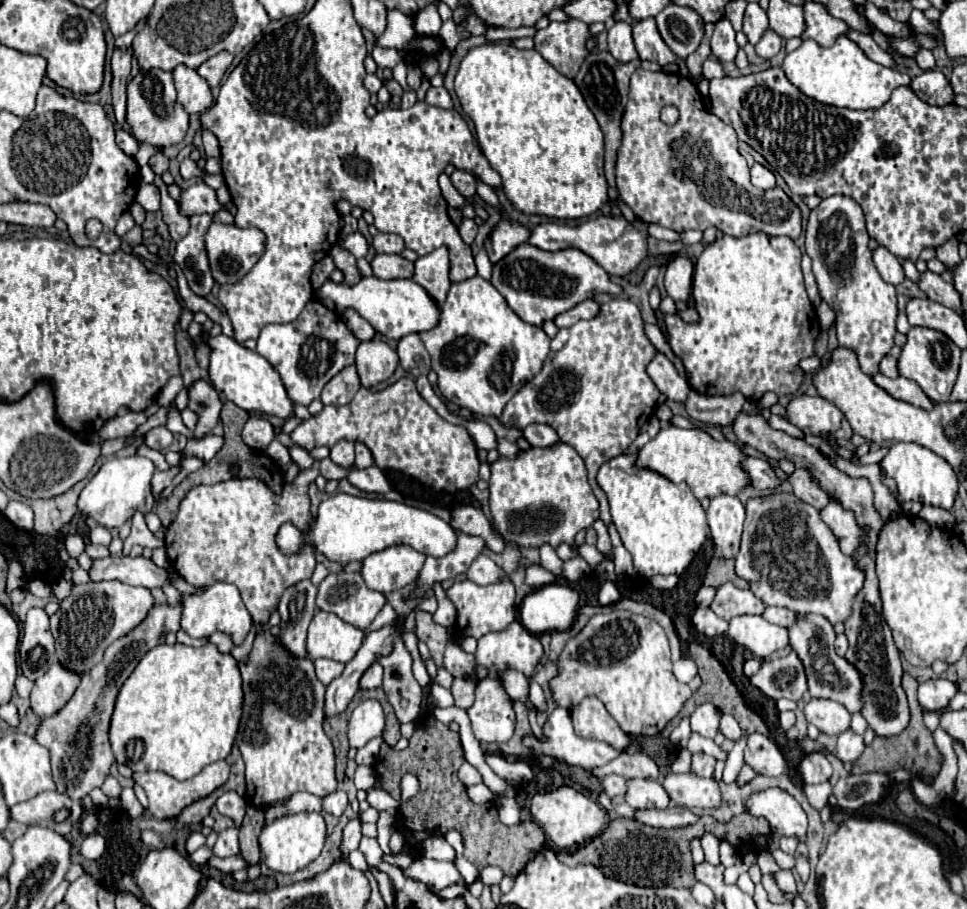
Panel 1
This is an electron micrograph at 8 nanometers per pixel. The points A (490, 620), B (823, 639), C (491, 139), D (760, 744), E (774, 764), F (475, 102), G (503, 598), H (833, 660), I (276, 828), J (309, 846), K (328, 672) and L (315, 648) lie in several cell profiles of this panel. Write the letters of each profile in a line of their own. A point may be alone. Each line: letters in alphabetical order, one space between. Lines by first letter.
A G
B H
C F
D E
I J
K
L

